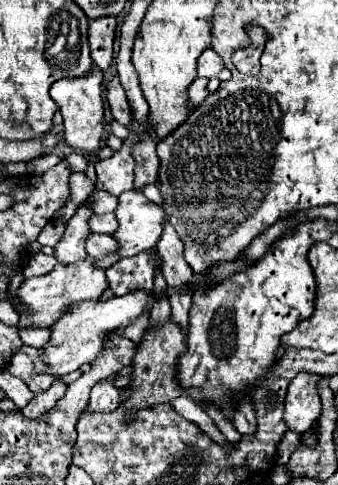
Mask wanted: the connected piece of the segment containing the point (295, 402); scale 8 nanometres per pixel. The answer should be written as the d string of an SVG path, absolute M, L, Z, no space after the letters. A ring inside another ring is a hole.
M300 372L288 386L284 422L292 432L300 436L310 430L320 416L320 396L316 392L318 380L320 376L316 374Z

